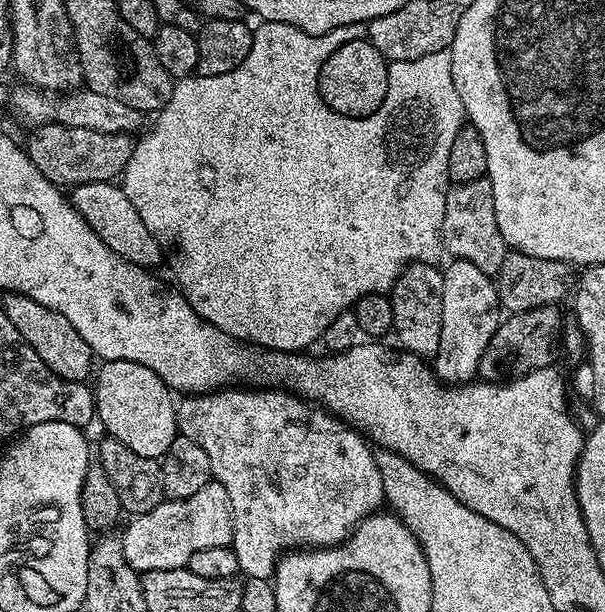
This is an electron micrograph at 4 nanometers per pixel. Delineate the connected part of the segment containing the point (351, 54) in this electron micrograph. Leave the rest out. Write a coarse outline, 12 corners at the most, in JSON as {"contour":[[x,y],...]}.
{"contour":[[366,39],[337,44],[320,65],[335,113],[379,113],[384,56]]}

